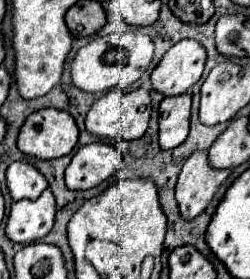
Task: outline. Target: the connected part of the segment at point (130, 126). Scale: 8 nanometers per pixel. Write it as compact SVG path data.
M139 87L135 91L109 91L101 99L97 99L87 113L85 127L89 133L99 137L121 137L125 141L133 141L143 137L143 133L149 127L149 115L151 115L151 97L149 91Z

